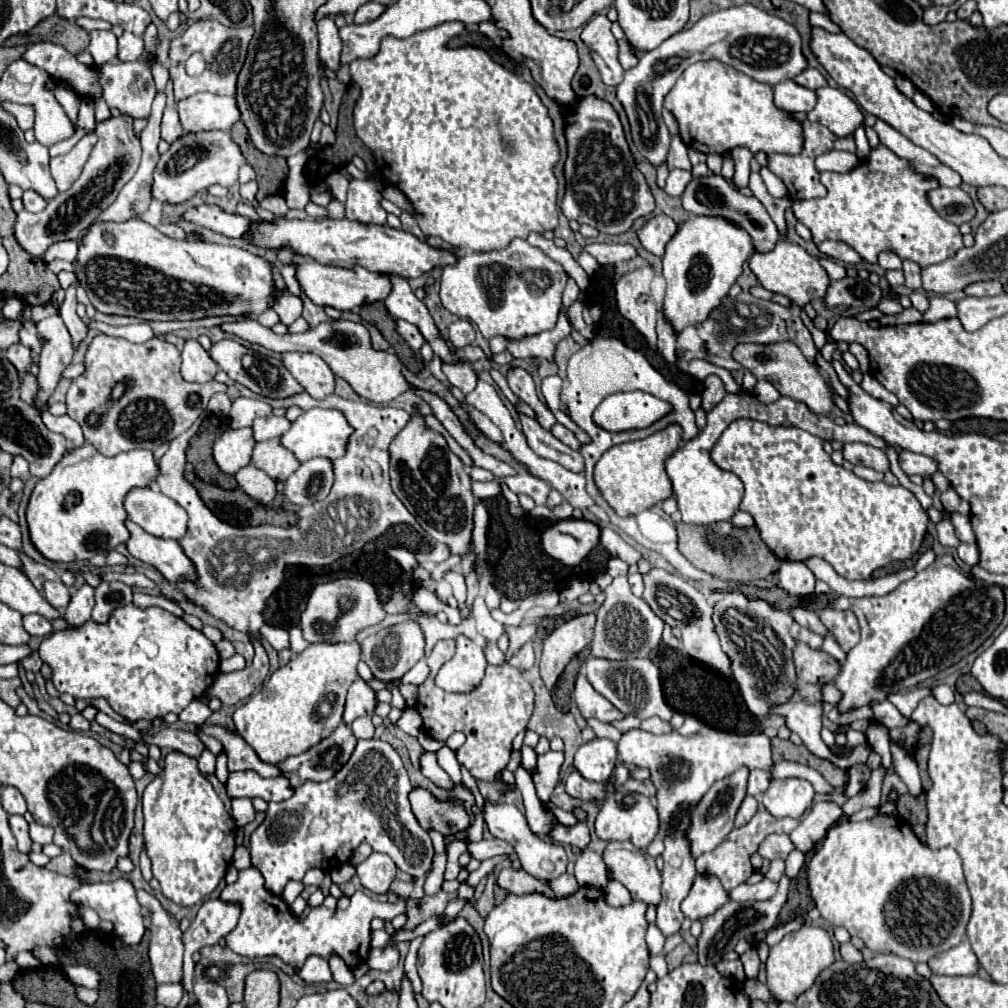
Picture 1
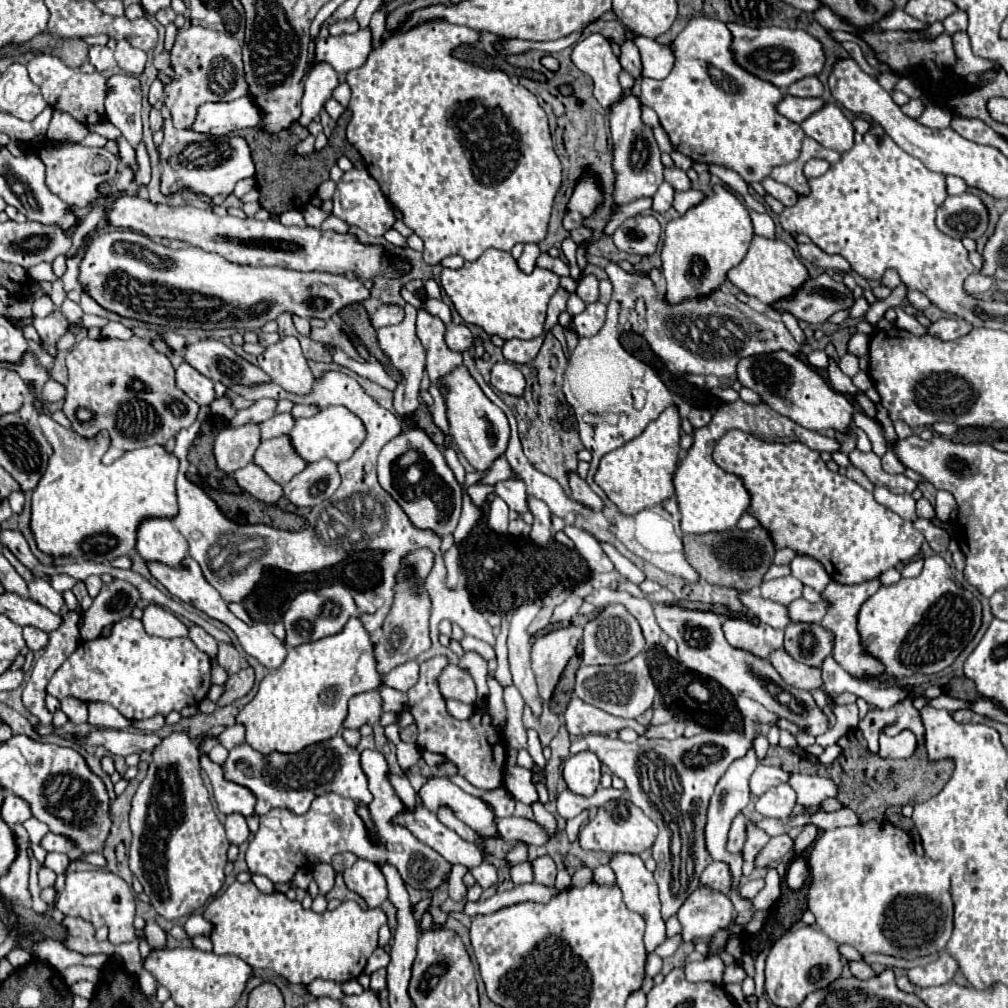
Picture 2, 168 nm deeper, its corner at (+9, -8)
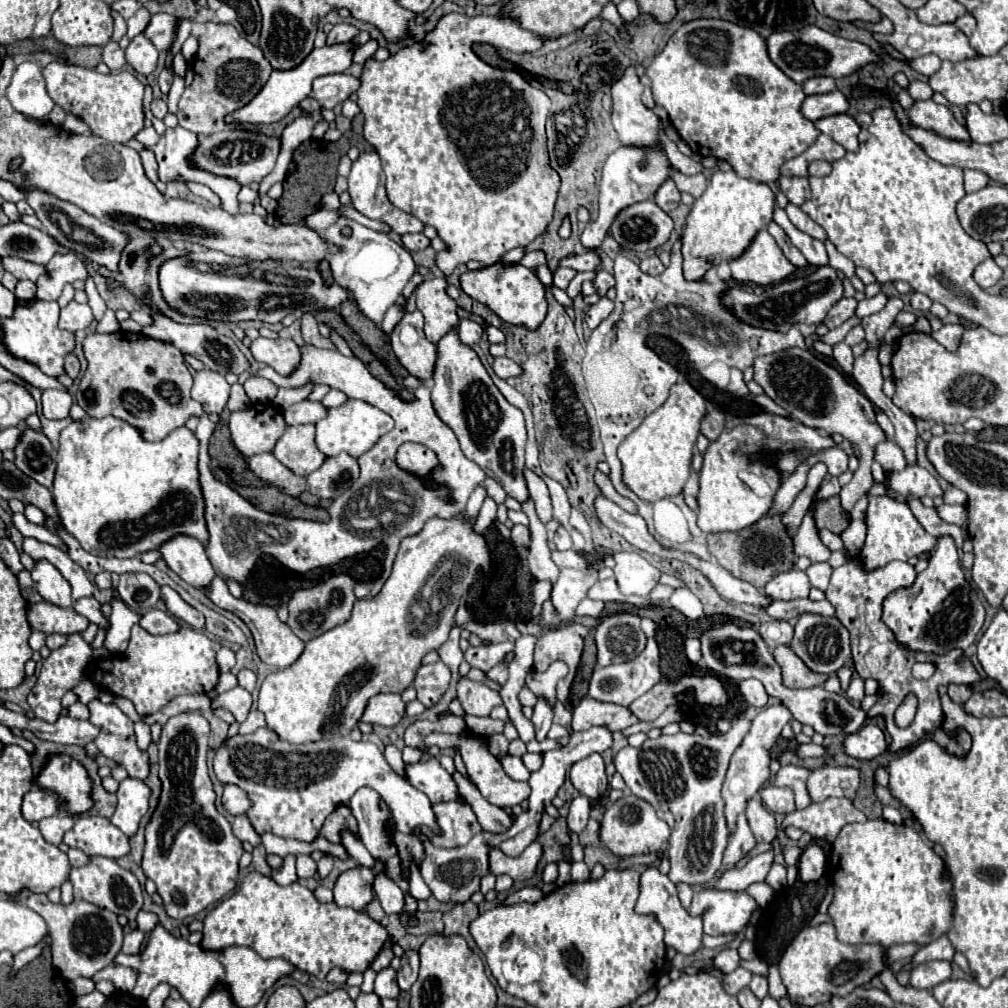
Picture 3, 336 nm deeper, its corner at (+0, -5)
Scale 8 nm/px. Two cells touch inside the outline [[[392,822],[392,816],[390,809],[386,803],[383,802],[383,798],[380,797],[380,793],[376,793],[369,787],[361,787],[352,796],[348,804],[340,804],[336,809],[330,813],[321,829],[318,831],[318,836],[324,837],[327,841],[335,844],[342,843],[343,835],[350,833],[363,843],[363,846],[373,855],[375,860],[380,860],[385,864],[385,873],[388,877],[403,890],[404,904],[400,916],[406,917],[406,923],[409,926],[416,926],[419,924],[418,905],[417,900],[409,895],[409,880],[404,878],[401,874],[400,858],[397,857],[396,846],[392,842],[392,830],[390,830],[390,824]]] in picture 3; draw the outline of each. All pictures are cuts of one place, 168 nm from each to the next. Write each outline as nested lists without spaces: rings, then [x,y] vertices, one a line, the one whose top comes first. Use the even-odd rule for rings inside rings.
[[[361,787],[352,796],[348,803],[351,806],[352,815],[354,815],[356,822],[358,823],[358,839],[360,843],[373,855],[375,860],[380,860],[385,864],[385,873],[388,877],[403,890],[404,904],[400,916],[406,917],[406,923],[409,926],[416,926],[419,924],[418,905],[417,900],[409,895],[409,880],[404,878],[401,874],[400,858],[397,857],[396,846],[392,842],[392,830],[390,830],[390,824],[392,822],[392,816],[390,809],[386,803],[383,802],[383,798],[380,797],[380,793],[376,793],[369,787]]]
[[[340,804],[325,818],[318,836],[324,837],[331,843],[339,844],[342,843],[343,835],[347,833],[358,838],[358,823],[352,815],[351,806]]]

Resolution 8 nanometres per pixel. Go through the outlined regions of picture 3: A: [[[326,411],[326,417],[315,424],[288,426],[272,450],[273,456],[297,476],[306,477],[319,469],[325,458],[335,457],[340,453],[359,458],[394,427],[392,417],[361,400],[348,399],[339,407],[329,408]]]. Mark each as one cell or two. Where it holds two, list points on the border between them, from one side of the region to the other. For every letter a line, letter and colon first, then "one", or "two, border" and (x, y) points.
A: two, border (314, 424), (314, 443), (326, 457)

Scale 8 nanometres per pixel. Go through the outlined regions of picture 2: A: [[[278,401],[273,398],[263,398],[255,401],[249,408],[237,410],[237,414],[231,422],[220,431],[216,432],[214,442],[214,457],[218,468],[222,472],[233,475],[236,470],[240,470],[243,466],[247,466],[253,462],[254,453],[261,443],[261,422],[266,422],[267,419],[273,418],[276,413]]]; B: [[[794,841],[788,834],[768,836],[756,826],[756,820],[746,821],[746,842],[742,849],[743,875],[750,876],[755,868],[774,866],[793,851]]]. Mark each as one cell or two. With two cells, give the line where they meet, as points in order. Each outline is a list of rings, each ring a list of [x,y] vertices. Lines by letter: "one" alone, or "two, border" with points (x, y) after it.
A: two, border (229, 422), (234, 425), (240, 425), (248, 421), (254, 421), (259, 424)
B: two, border (771, 837), (753, 859), (754, 868)

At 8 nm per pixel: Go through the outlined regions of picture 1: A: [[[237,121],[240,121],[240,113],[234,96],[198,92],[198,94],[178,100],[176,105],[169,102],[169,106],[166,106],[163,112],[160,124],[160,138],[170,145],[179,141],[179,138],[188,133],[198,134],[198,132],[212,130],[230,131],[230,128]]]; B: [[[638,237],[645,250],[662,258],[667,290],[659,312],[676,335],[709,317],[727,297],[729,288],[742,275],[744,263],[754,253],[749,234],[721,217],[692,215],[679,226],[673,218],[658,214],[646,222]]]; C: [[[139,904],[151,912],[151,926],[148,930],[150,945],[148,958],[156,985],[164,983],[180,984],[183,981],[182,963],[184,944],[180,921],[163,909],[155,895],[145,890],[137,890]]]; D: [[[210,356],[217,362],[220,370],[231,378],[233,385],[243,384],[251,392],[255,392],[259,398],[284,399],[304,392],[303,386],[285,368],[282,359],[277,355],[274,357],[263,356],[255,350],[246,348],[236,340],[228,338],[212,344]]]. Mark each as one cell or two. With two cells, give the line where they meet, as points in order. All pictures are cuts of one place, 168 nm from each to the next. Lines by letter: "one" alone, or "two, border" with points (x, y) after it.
A: two, border (176, 105), (175, 108), (180, 125), (188, 132)
B: two, border (680, 226), (667, 242), (662, 257)
C: one
D: one

